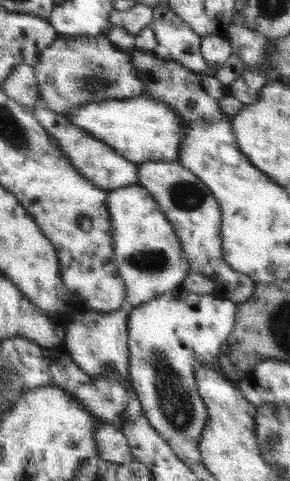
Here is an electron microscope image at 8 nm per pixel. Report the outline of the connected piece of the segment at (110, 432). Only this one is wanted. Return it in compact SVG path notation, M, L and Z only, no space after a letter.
M100 423L96 427L96 448L98 448L98 458L106 461L124 464L132 462L134 455L130 453L130 447L127 447L126 437L120 427L114 423Z

